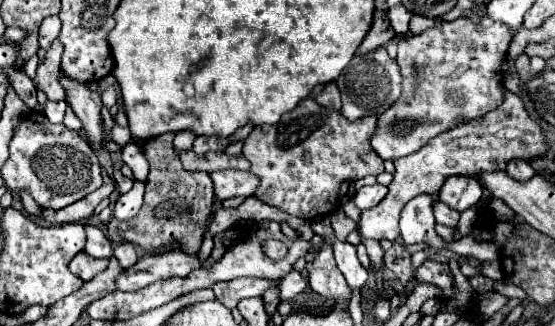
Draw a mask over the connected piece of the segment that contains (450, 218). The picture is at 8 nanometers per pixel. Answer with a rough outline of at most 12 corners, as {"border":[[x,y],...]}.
{"border":[[441,201],[435,203],[437,223],[455,229],[461,213]]}

